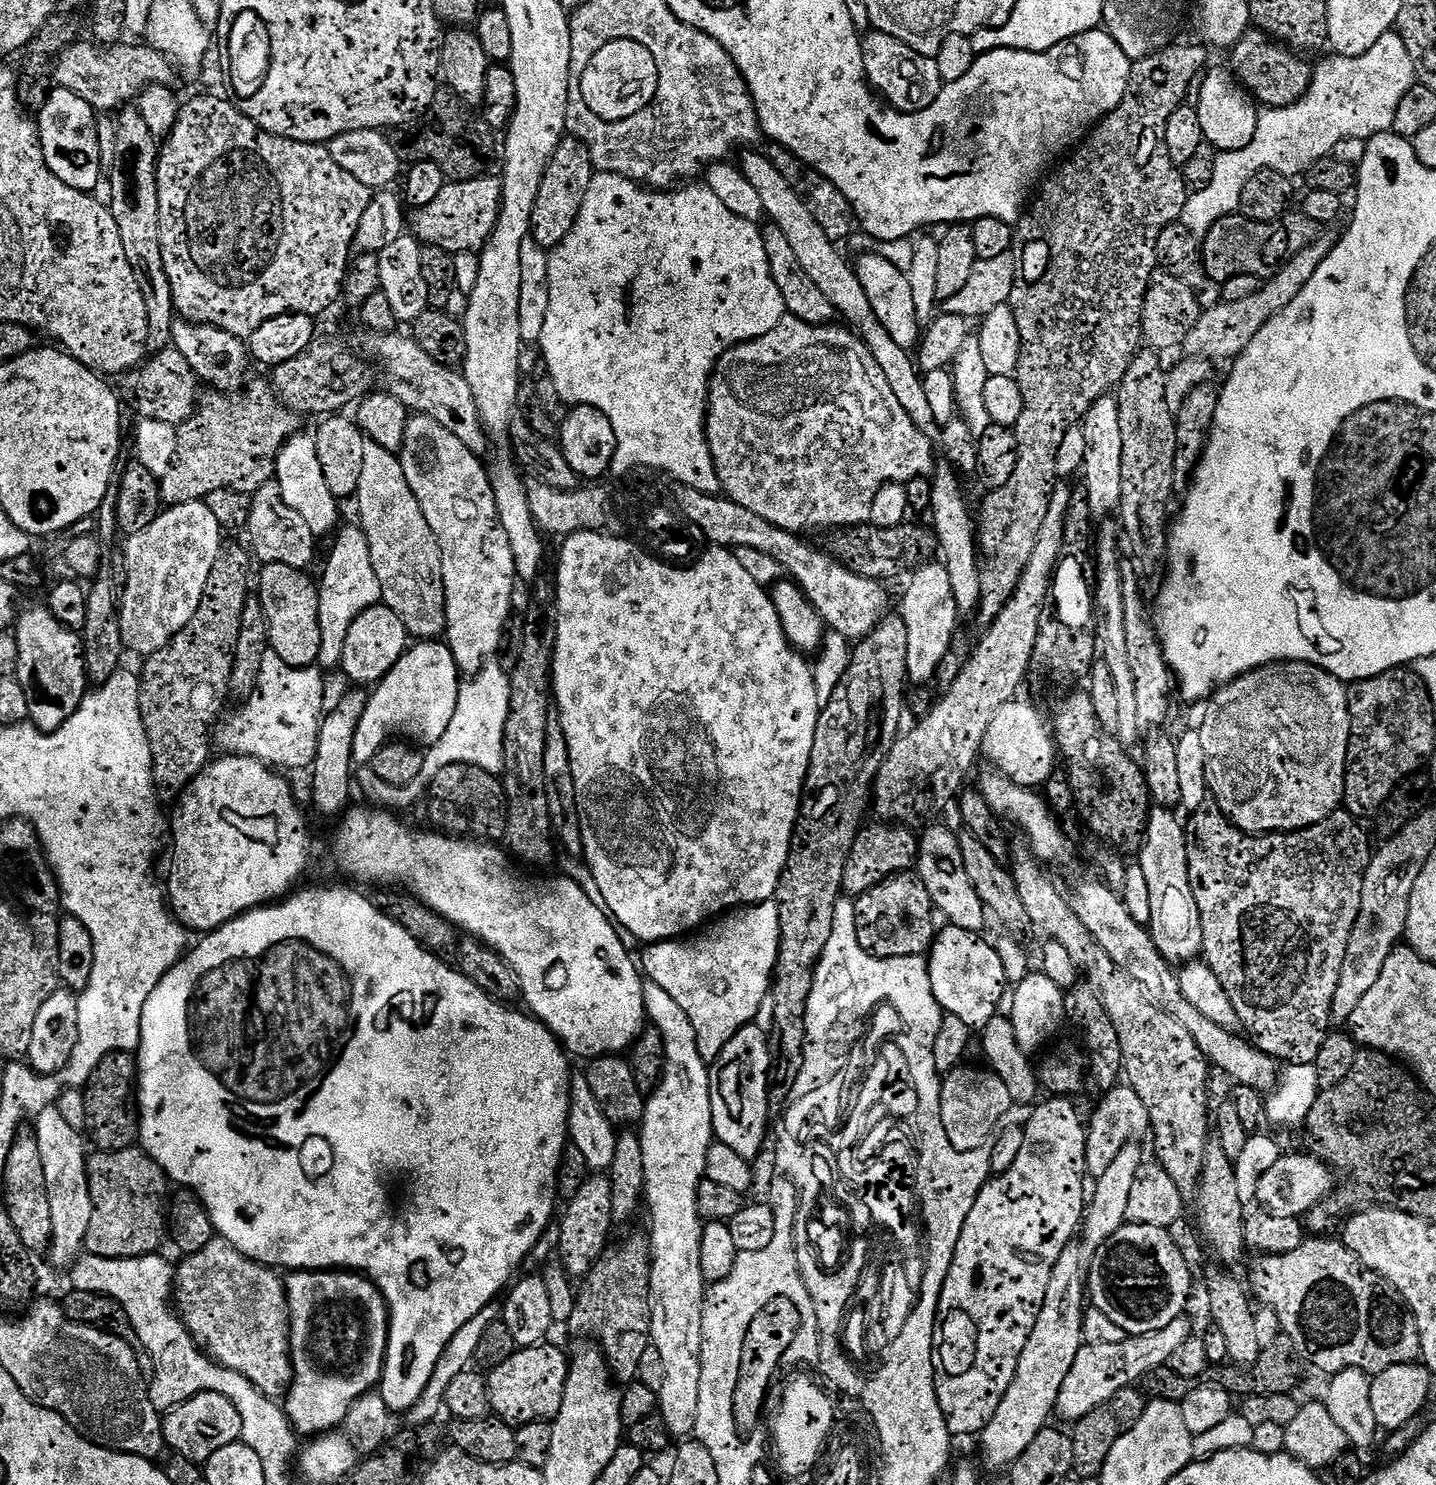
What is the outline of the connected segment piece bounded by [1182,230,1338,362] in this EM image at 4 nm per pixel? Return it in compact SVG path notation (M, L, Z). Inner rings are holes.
M1332 230L1325 232L1328 233L1325 236L1324 233L1317 235L1316 240L1310 242L1310 246L1306 246L1306 250L1298 250L1298 254L1294 254L1294 258L1286 262L1286 266L1282 266L1274 275L1267 277L1261 283L1258 294L1253 294L1251 298L1239 302L1216 302L1213 308L1205 307L1200 313L1194 330L1190 330L1190 334L1184 339L1183 355L1205 362L1235 361L1236 357L1246 350L1246 346L1250 346L1250 338L1254 338L1254 334L1258 334L1258 330L1262 330L1262 326L1266 326L1270 318L1282 314L1282 310L1286 310L1286 306L1290 306L1290 302L1294 302L1298 294L1302 294L1306 282L1314 278L1314 270L1318 270L1318 266L1322 266L1330 250L1334 250L1338 239L1337 233L1332 233Z

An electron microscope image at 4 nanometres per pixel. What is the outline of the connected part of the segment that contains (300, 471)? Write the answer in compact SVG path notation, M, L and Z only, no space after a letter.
M297 434L284 445L276 459L275 483L280 485L282 498L290 510L298 510L298 515L310 526L312 535L323 538L327 532L337 531L336 523L340 520L338 497L330 494L326 486L326 477L322 475L322 462L318 462L318 450L311 435Z

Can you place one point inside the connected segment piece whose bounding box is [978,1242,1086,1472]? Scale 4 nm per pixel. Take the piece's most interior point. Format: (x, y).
(1057, 1336)

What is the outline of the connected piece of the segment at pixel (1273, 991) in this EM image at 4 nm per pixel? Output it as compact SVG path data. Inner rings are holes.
M1206 802L1198 810L1191 812L1187 819L1188 873L1190 874L1190 890L1194 894L1194 902L1198 906L1198 914L1202 922L1203 963L1207 964L1210 970L1214 970L1218 982L1222 982L1222 990L1226 990L1238 1014L1243 1031L1250 1037L1253 1048L1285 1065L1315 1064L1318 1050L1322 1050L1322 1042L1328 1037L1332 1024L1334 990L1338 990L1338 974L1342 974L1342 962L1346 958L1350 930L1362 906L1362 882L1368 864L1372 860L1373 849L1368 848L1368 836L1360 825L1363 823L1357 817L1351 816L1348 811L1337 810L1331 812L1322 822L1309 828L1302 828L1299 832L1274 832L1271 833L1270 838L1265 838L1263 835L1249 834L1237 828L1232 821L1223 816L1220 807L1215 802Z

